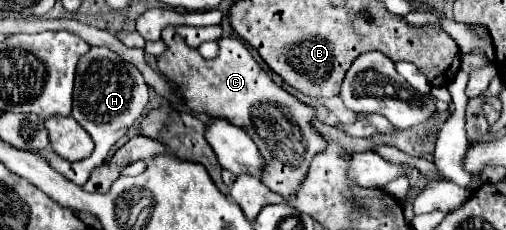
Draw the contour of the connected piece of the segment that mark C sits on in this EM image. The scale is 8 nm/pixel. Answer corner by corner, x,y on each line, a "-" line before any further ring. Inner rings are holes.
172,25
166,31
162,31
162,39
168,45
168,53
158,57
158,69
180,89
186,107
194,113
222,115
224,119
232,121
232,125
244,129
246,135
250,135
250,139
258,145
260,153
264,155
264,161
266,161
266,171
262,173
260,181
282,197
296,195
298,189
302,187
302,181
308,175
312,159
326,149
326,141
310,125
310,121
314,119
314,111
308,105
300,103
290,93
286,93
280,85
276,85
270,79
270,75
258,65
258,61
252,57
252,53
246,49
246,45
238,39
220,39
218,55
214,59
204,59
194,47
186,45
186,41
176,33
176,29

